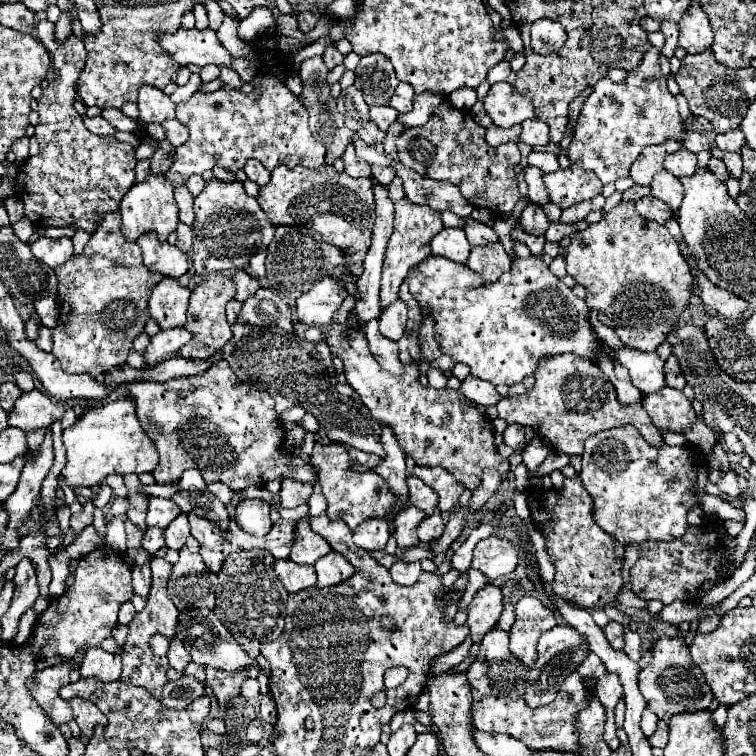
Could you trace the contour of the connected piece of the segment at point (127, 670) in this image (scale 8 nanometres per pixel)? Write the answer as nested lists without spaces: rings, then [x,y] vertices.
[[[152,558],[150,560],[152,566],[152,588],[148,594],[148,604],[142,612],[138,612],[132,622],[128,624],[128,638],[122,646],[122,682],[128,682],[132,686],[142,686],[146,688],[156,700],[162,698],[162,688],[166,686],[168,678],[166,678],[166,670],[168,670],[168,660],[166,658],[158,658],[152,654],[150,650],[150,640],[154,634],[162,634],[166,638],[174,638],[174,630],[176,630],[176,622],[178,622],[178,608],[172,604],[168,592],[166,592],[166,582],[170,576],[170,568],[172,564],[166,562],[164,558]]]

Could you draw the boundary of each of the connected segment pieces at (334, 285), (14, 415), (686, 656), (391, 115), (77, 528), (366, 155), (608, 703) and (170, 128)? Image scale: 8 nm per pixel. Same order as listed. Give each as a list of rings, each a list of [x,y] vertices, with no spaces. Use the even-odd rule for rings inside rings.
[[[326,276],[322,282],[318,282],[310,292],[302,294],[296,300],[296,314],[300,324],[314,324],[314,326],[326,326],[332,322],[334,312],[342,306],[342,300],[346,298],[344,286],[330,276]]]
[[[34,388],[16,400],[14,410],[8,416],[8,424],[24,432],[32,432],[46,428],[54,420],[62,420],[62,414],[66,410],[70,410],[66,402],[52,400],[46,392]]]
[[[660,638],[654,644],[654,658],[652,662],[640,672],[638,676],[638,684],[640,684],[640,692],[648,702],[648,708],[652,712],[656,712],[656,716],[660,720],[670,720],[676,714],[684,714],[684,712],[698,712],[698,710],[708,710],[710,702],[712,702],[712,690],[706,684],[706,678],[702,674],[702,670],[696,666],[696,672],[692,670],[692,658],[690,658],[690,650],[684,642],[684,638]]]
[[[372,106],[370,108],[370,120],[376,122],[380,130],[388,130],[388,126],[398,118],[398,112],[392,106]]]
[[[84,510],[82,512],[78,512],[78,514],[72,514],[72,520],[70,520],[70,526],[72,526],[72,530],[76,532],[76,536],[82,532],[82,528],[86,528],[86,526],[90,526],[94,522],[94,516],[92,514],[86,514]]]
[[[356,140],[356,142],[352,142],[354,144],[354,148],[356,148],[356,156],[360,156],[362,160],[366,160],[366,162],[370,162],[370,164],[378,164],[378,166],[392,166],[396,160],[392,158],[392,156],[388,156],[386,152],[384,152],[384,146],[380,144],[380,142],[376,142],[376,144],[366,144],[366,142],[362,142],[362,140]]]
[[[604,674],[598,682],[596,682],[596,696],[600,698],[600,702],[606,708],[606,724],[614,724],[614,708],[618,704],[618,700],[622,698],[622,682],[618,678],[618,674]]]
[[[164,120],[162,126],[166,130],[166,140],[174,148],[178,148],[180,144],[184,144],[184,140],[188,140],[188,128],[184,128],[178,120]]]

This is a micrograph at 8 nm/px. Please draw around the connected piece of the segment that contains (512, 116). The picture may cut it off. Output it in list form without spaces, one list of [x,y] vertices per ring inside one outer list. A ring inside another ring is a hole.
[[[498,82],[490,88],[488,96],[484,98],[484,108],[492,122],[502,128],[510,128],[514,124],[522,124],[528,118],[534,118],[532,102],[520,96],[520,92],[516,92],[516,88],[508,82]]]

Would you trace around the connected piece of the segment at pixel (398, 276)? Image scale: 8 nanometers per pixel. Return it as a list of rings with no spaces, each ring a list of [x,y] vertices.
[[[402,198],[400,202],[394,204],[396,208],[396,220],[394,220],[394,232],[388,240],[386,246],[386,256],[384,256],[384,270],[382,270],[382,290],[380,290],[380,304],[382,308],[388,306],[392,300],[398,300],[398,288],[404,282],[404,276],[412,266],[416,266],[420,260],[430,256],[430,240],[436,236],[436,232],[444,230],[442,216],[440,212],[428,208],[428,206],[418,206],[412,204],[408,198]]]

